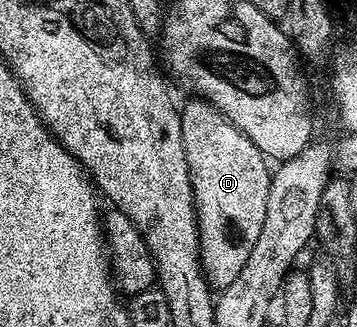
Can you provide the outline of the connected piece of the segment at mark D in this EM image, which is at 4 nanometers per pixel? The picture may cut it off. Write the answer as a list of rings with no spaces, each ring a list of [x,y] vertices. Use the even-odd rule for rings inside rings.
[[[203,99],[191,100],[179,110],[182,147],[186,151],[192,199],[196,203],[196,225],[200,228],[200,267],[209,286],[219,291],[238,279],[242,267],[246,267],[246,259],[250,259],[250,251],[254,251],[254,243],[258,243],[258,235],[262,235],[272,173],[264,152],[241,129],[234,127],[234,123],[227,121],[219,109]]]

